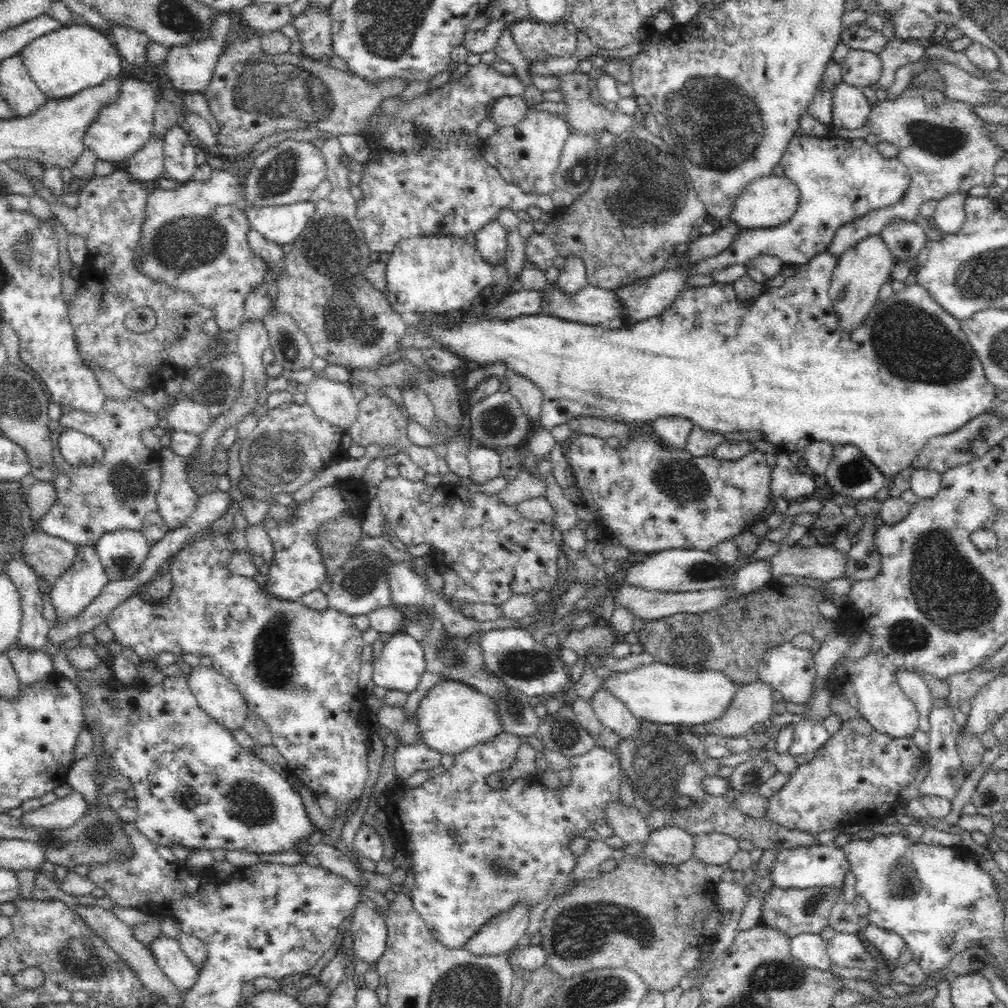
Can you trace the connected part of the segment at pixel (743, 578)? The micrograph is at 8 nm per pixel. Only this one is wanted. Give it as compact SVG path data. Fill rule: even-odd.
M756 559L736 570L733 586L741 594L749 594L773 582L773 578L771 562L765 559Z

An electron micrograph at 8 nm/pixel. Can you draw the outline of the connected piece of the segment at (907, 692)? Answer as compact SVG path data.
M894 671L894 677L905 696L916 706L920 713L920 724L918 730L928 733L930 723L928 721L929 711L934 708L934 701L931 698L930 690L918 674L911 671Z

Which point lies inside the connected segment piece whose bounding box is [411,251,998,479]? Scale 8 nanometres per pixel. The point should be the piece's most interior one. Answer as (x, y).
(782, 366)

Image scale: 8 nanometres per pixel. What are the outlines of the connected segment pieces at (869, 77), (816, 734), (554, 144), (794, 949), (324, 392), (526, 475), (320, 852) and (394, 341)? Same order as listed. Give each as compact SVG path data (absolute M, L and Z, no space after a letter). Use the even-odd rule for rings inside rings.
M850 49L840 63L843 81L846 84L861 88L879 82L882 70L879 54Z
M805 717L794 727L793 741L789 748L789 753L798 756L798 754L812 753L818 748L822 748L830 734L826 731L823 723L812 721Z
M535 110L528 113L517 125L499 128L486 143L498 159L496 168L511 186L518 186L522 193L531 197L551 196L556 191L554 174L560 166L564 143L572 128L567 119L548 111Z
M802 932L790 937L790 953L810 968L828 971L832 963L826 943L819 934Z
M322 377L309 381L306 389L305 402L318 418L340 430L348 430L357 421L359 401L354 399L349 384Z
M528 470L522 471L512 483L506 484L506 488L497 494L500 502L518 504L536 497L546 497L548 482L538 475L532 476Z
M308 838L304 840L298 840L296 842L296 850L302 852L302 854L314 854L321 862L321 865L328 870L331 870L338 876L348 878L350 882L353 882L359 889L360 886L364 886L364 879L360 875L360 870L356 869L356 866L352 863L352 858L344 855L339 851L335 845L328 845L320 841L316 844L308 843Z
M329 134L320 151L328 163L326 179L332 184L332 191L327 198L315 204L315 212L307 228L291 243L290 252L285 254L284 266L276 273L278 296L266 310L266 315L288 313L298 329L308 337L315 356L325 358L329 364L348 369L376 370L385 364L384 360L404 348L402 339L406 335L407 326L402 321L400 312L394 310L386 299L385 292L378 290L364 278L365 268L372 262L369 257L372 250L366 244L362 223L358 221L358 202L349 189L352 186L349 180L350 170L340 164L343 150L337 135Z

